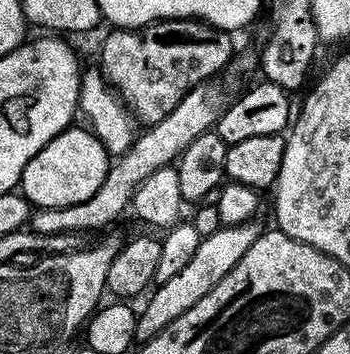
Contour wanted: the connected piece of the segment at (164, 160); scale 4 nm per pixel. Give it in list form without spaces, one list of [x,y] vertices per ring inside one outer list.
[[[201,84],[193,88],[182,98],[178,108],[170,112],[170,116],[137,133],[130,149],[125,150],[118,160],[109,165],[106,180],[102,180],[102,188],[98,188],[98,192],[94,192],[90,200],[82,200],[82,204],[70,204],[57,210],[33,209],[30,214],[30,229],[35,234],[84,236],[87,230],[98,230],[114,221],[124,209],[127,211],[131,207],[136,189],[150,175],[161,170],[163,166],[172,166],[180,154],[190,148],[191,142],[215,127],[222,109],[219,100],[220,94],[212,84]]]

